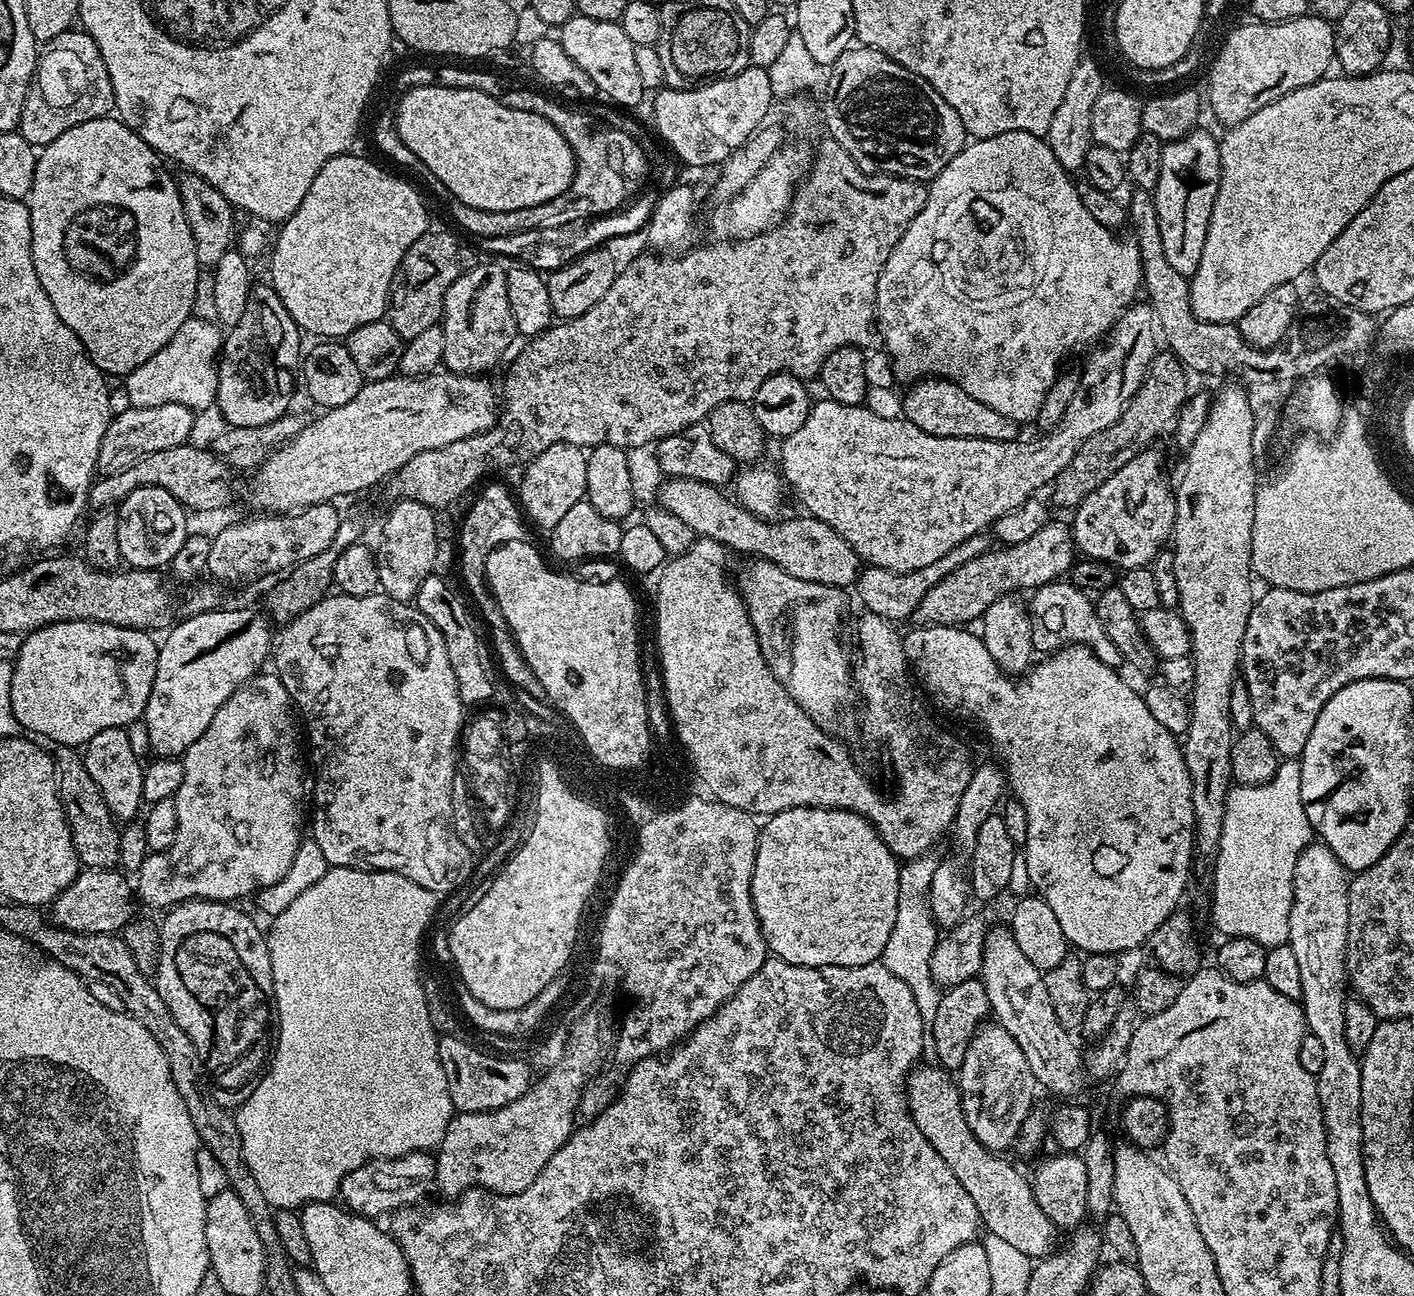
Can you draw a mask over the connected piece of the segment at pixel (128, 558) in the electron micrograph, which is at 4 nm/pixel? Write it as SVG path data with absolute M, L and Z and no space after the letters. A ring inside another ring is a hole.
M146 486L131 492L127 498L120 501L116 512L118 518L118 550L122 550L123 563L128 568L167 569L172 563L174 554L178 554L178 550L182 550L182 542L186 542L186 538L190 534L187 515L189 516L189 513L184 505L178 503L170 493L158 486Z

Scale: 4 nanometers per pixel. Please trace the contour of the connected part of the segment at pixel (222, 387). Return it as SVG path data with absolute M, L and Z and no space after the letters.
M258 283L251 289L242 320L223 337L223 351L219 355L217 370L217 396L215 407L220 408L227 427L256 427L274 422L293 407L292 391L298 388L298 369L302 364L302 333L299 326L290 318L282 298L273 290L271 283Z

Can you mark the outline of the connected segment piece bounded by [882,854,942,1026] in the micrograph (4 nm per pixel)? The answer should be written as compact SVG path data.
M935 855L919 856L917 860L907 861L901 867L898 882L898 914L894 918L894 930L890 930L890 939L886 941L882 963L894 978L902 978L906 986L910 986L910 994L914 994L914 1002L918 1002L918 1010L922 1014L922 1022L930 1026L938 1014L938 1004L942 989L932 977L930 960L934 954L934 946L938 939L938 925L932 918L928 905L930 882L934 878L938 860Z

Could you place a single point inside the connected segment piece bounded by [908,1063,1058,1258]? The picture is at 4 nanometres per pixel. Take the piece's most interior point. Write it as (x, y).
(1005, 1199)

